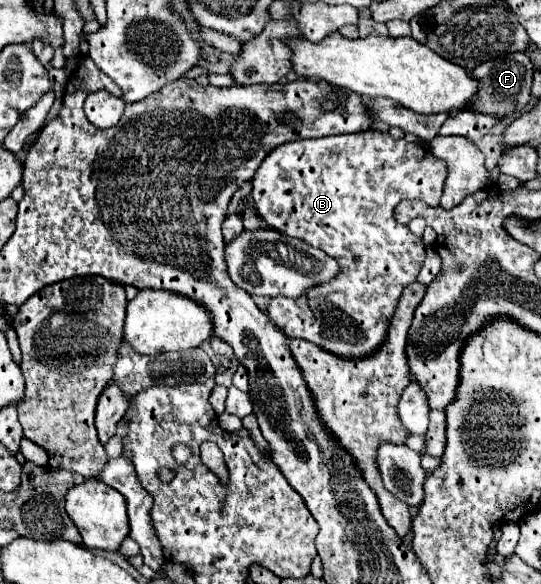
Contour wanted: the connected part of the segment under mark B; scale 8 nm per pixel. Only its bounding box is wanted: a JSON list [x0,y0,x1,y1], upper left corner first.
[251,129,445,357]

